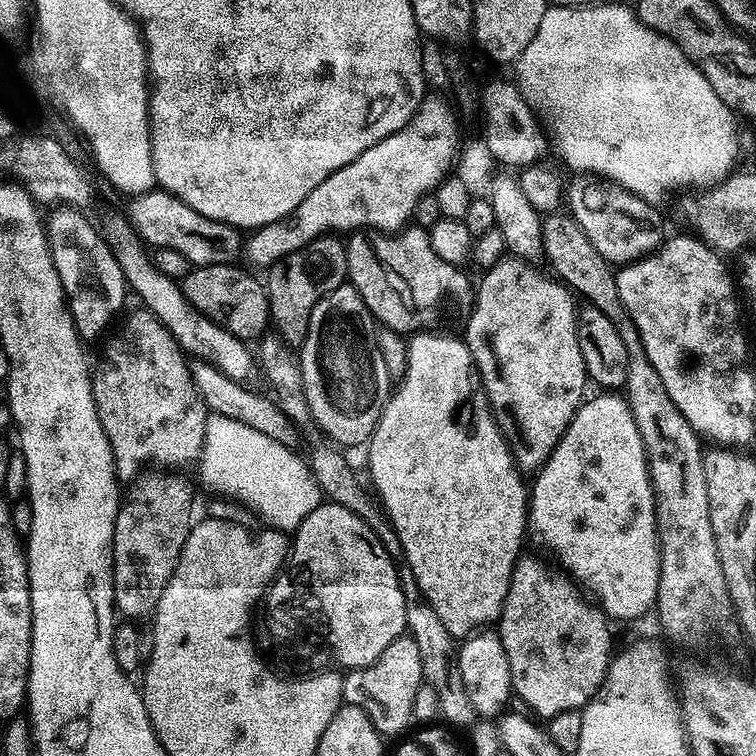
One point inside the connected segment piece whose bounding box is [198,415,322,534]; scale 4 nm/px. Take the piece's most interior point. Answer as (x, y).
(238, 460)

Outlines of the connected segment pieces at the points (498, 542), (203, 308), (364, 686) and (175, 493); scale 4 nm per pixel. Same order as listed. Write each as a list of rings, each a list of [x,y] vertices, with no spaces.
[[[421,330],[407,341],[408,361],[403,376],[399,377],[394,391],[384,403],[382,414],[378,418],[376,428],[372,432],[372,439],[366,445],[368,451],[368,476],[371,487],[378,497],[378,503],[392,524],[394,540],[400,543],[404,551],[403,563],[414,570],[414,578],[420,587],[424,600],[434,608],[438,618],[442,620],[446,629],[454,638],[467,638],[477,630],[487,629],[499,621],[502,614],[502,606],[506,602],[506,590],[512,581],[512,572],[516,569],[516,561],[521,559],[520,547],[526,544],[526,529],[528,526],[528,502],[530,499],[526,480],[522,475],[522,469],[512,455],[512,445],[504,429],[500,427],[492,404],[480,380],[480,371],[476,369],[474,358],[470,354],[467,343],[456,336],[447,336],[440,330]]]
[[[235,263],[214,266],[193,267],[182,281],[184,297],[206,318],[210,318],[219,328],[224,328],[245,342],[255,341],[269,329],[270,313],[268,294],[263,283],[251,276],[251,271],[243,272]]]
[[[409,634],[398,637],[370,666],[353,668],[344,676],[342,694],[343,703],[358,706],[370,718],[370,722],[381,737],[399,737],[408,724],[413,723],[412,710],[414,694],[418,694],[418,686],[422,683],[422,658],[418,658],[418,642]]]
[[[176,474],[148,475],[137,479],[129,492],[127,489],[112,535],[112,603],[124,615],[121,617],[132,622],[155,613],[194,523],[191,486]]]

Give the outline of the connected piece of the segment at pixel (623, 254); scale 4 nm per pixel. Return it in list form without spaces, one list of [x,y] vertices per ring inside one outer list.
[[[577,173],[573,177],[565,187],[567,211],[578,222],[598,254],[602,254],[609,264],[623,266],[635,263],[660,247],[666,231],[662,228],[661,214],[649,199],[596,173]]]

